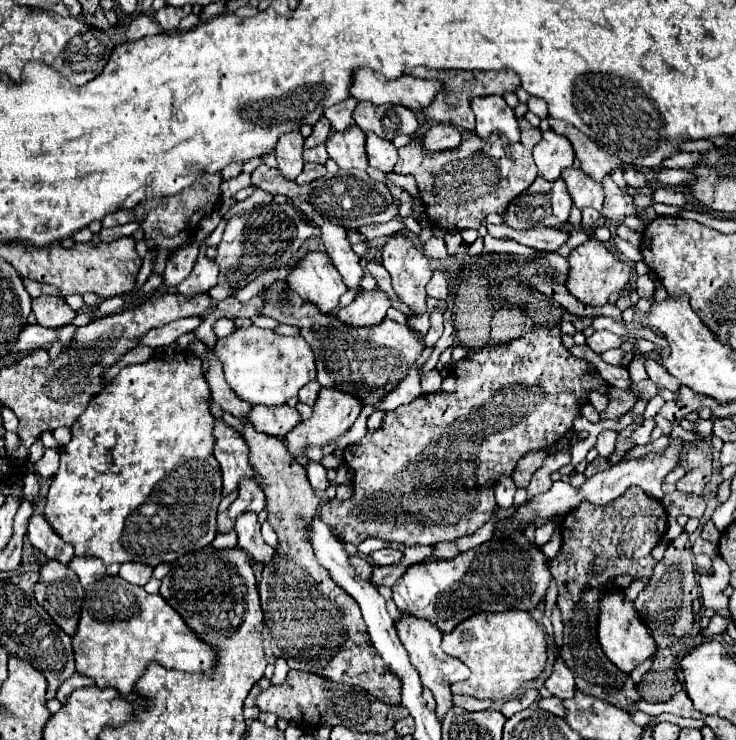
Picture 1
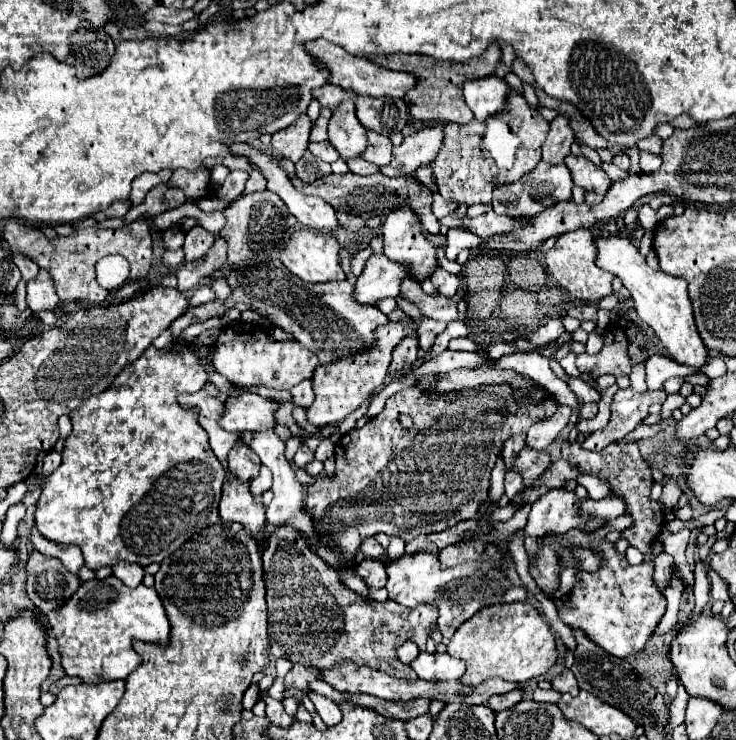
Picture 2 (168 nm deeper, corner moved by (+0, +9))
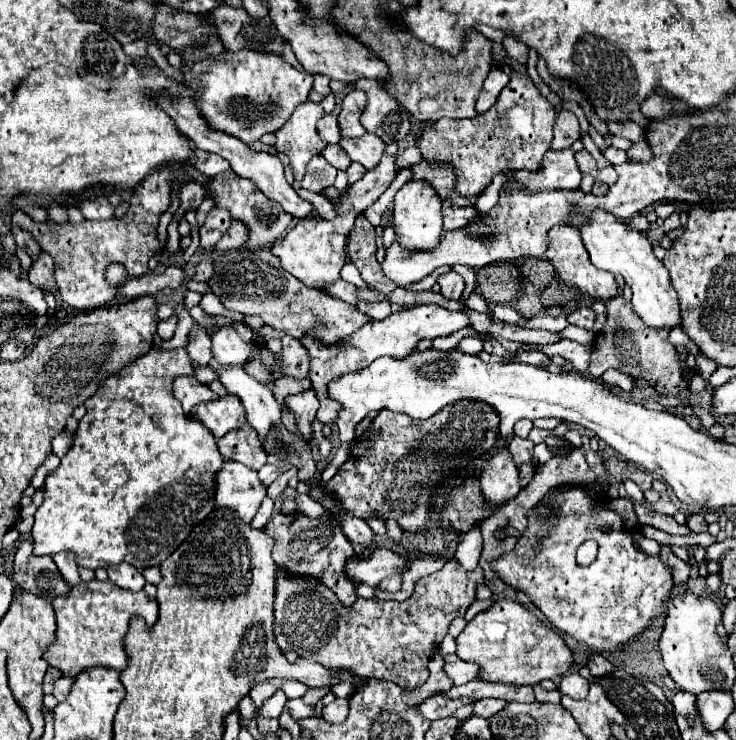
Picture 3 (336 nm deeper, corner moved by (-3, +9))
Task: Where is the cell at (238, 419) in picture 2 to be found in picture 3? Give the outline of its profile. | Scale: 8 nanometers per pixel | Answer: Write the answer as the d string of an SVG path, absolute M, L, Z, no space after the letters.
M222 396L212 402L202 402L192 410L192 416L196 416L204 428L210 430L214 438L222 438L226 432L236 430L242 422L246 422L246 414L242 410L242 404L234 396Z

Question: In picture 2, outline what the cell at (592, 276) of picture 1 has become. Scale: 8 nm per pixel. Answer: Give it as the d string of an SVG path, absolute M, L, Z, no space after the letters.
M579 228L579 230L573 230L573 232L567 232L567 234L559 236L555 246L547 252L545 264L547 264L547 270L551 272L551 276L565 290L569 290L575 298L585 300L585 302L599 302L603 296L611 294L611 282L613 282L615 276L611 272L599 268L595 264L595 260L597 260L595 238L593 238L591 230Z

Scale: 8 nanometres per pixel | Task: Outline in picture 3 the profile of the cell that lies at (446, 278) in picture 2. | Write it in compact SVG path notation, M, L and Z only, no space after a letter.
M446 272L438 278L438 284L440 284L440 290L446 298L454 298L454 300L460 300L462 292L464 292L464 278L456 272Z

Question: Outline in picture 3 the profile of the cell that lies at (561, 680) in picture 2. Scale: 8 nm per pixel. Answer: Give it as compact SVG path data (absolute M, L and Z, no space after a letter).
M574 672L574 674L566 674L566 676L562 678L558 690L560 690L562 694L574 698L574 700L582 700L582 698L586 698L586 694L588 694L588 686L590 686L588 680L582 678L578 672Z

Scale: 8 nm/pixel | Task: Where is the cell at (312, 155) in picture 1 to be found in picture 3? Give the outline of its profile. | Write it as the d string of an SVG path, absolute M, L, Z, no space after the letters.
M330 144L330 146L326 146L326 150L322 152L322 156L334 166L334 168L338 168L338 170L348 170L348 166L352 164L352 160L350 160L350 156L338 146L338 144Z

